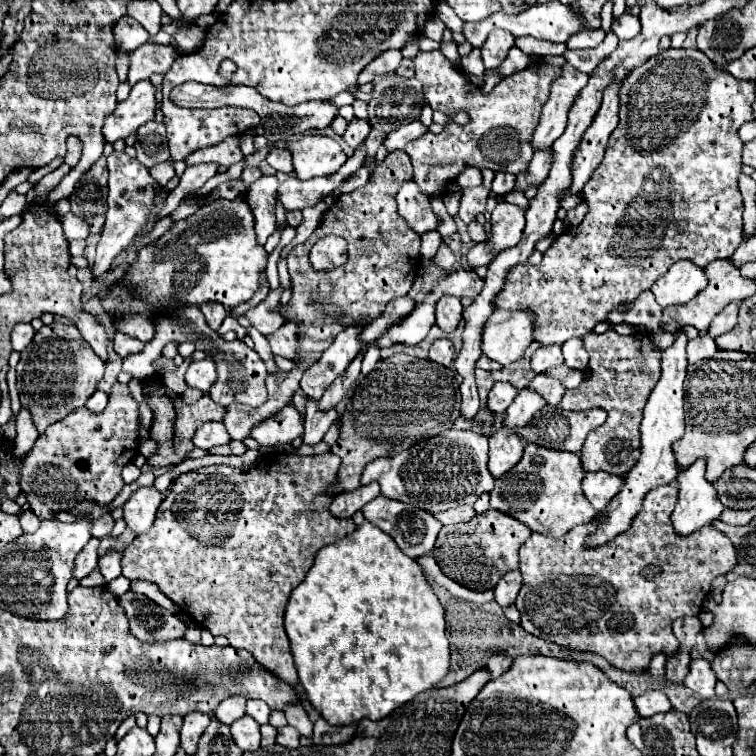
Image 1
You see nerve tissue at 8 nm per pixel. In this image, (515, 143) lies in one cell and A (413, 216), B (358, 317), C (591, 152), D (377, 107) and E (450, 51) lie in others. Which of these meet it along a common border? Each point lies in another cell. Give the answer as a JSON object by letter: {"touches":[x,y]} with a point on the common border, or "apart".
{"A":{"touches":[420,187]},"B":{"touches":[411,162]},"C":"apart","D":{"touches":[421,88]},"E":{"touches":[448,59]}}

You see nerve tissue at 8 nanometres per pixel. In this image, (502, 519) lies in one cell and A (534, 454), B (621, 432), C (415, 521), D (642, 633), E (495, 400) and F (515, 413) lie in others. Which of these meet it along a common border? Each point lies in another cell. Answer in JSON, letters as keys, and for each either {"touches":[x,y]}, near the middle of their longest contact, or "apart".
{"A":{"touches":[512,517]},"B":"apart","C":{"touches":[436,539]},"D":{"touches":[519,549]},"E":"apart","F":"apart"}

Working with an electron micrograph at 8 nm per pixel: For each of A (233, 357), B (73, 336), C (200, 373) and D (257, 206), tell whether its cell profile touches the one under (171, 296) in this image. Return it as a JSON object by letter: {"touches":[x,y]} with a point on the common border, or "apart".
{"A":{"touches":[167,314]},"B":"apart","C":"apart","D":{"touches":[254,219]}}

